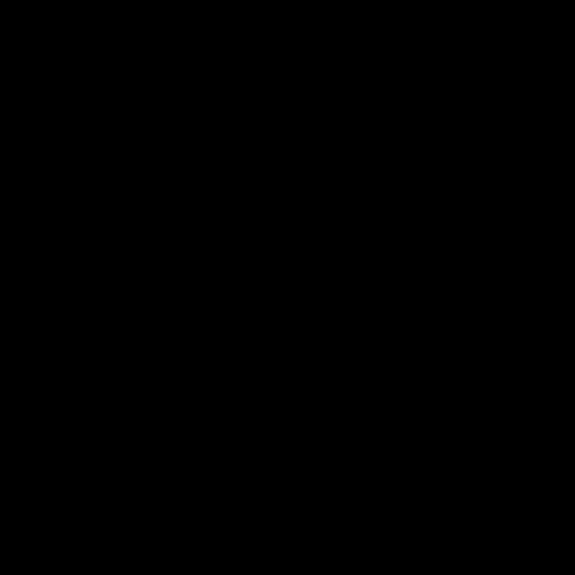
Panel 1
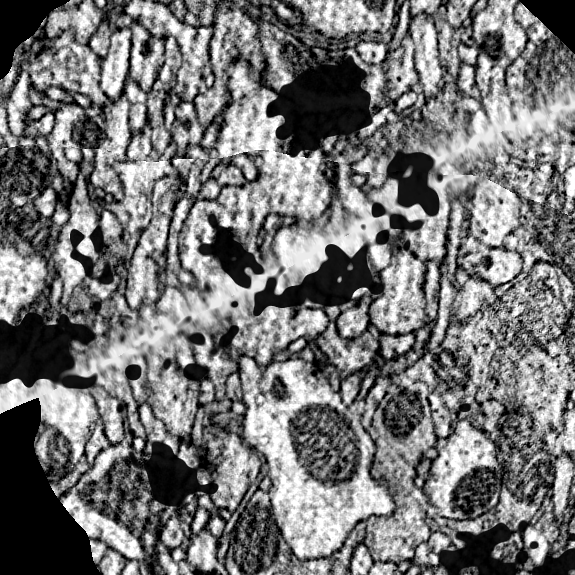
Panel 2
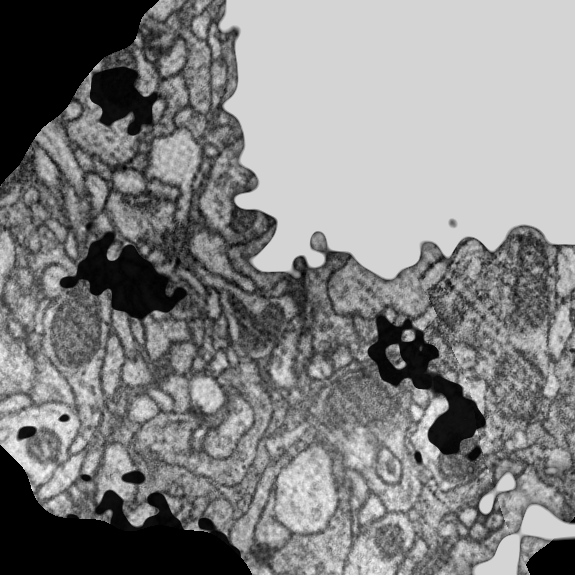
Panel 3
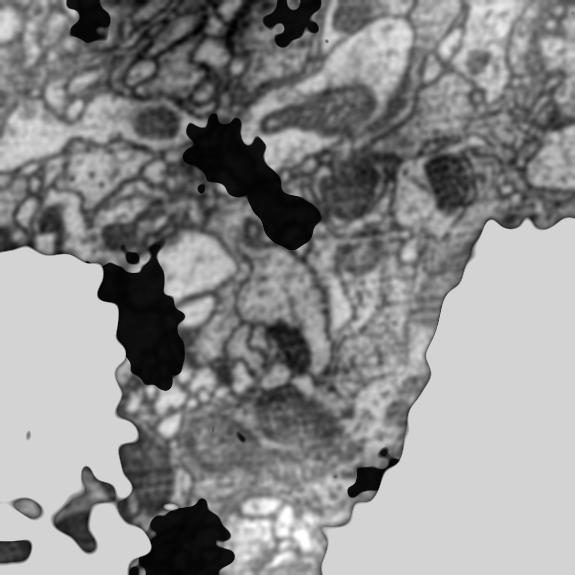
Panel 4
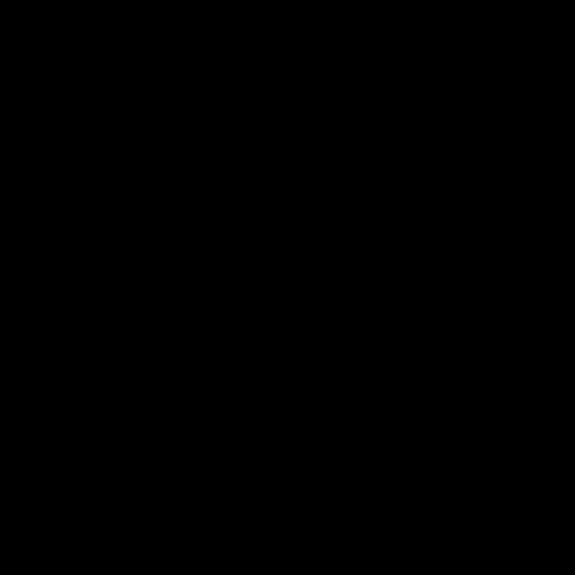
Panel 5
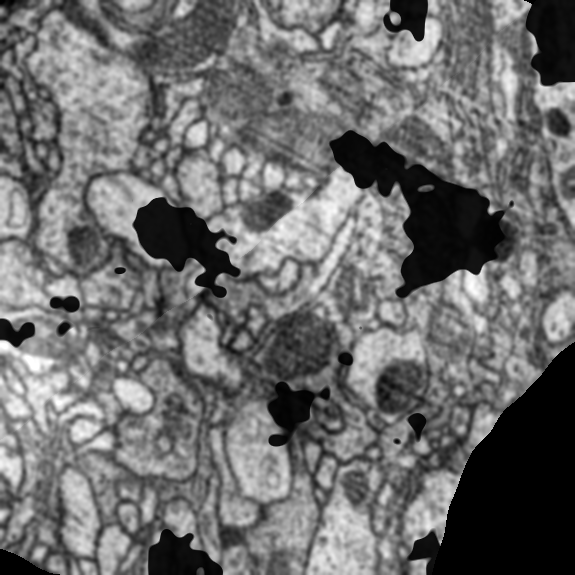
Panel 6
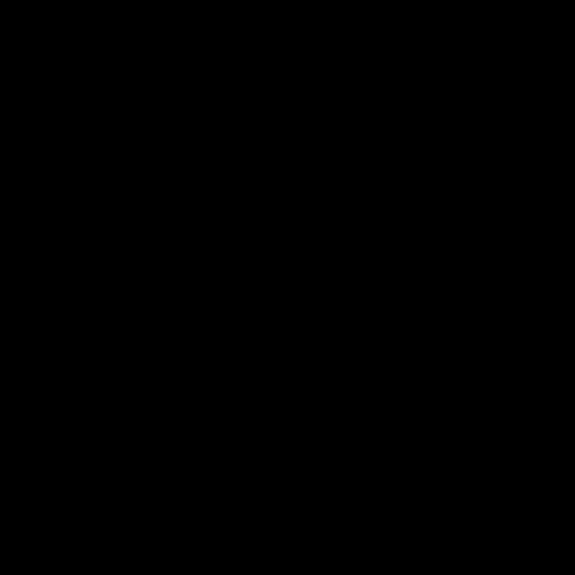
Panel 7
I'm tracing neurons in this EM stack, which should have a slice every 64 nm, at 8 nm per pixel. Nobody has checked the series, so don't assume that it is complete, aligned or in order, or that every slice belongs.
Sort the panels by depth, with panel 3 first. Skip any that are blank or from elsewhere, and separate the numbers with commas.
3, 6, 4, 2

